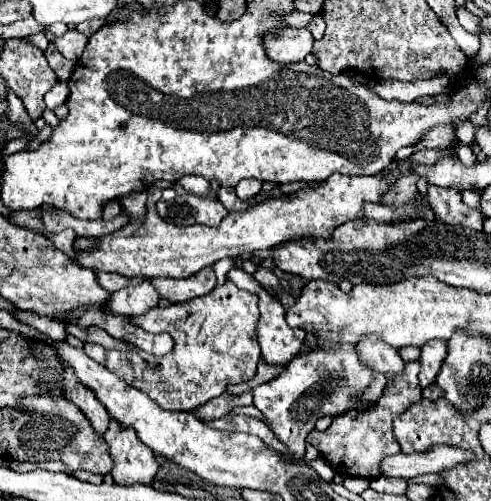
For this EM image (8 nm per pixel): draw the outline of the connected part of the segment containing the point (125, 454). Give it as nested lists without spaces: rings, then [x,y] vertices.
[[[110,421],[104,439],[110,445],[114,461],[112,477],[118,485],[134,485],[134,483],[152,485],[158,471],[158,463],[152,449],[148,449],[136,437],[134,429],[120,429],[116,421]]]

